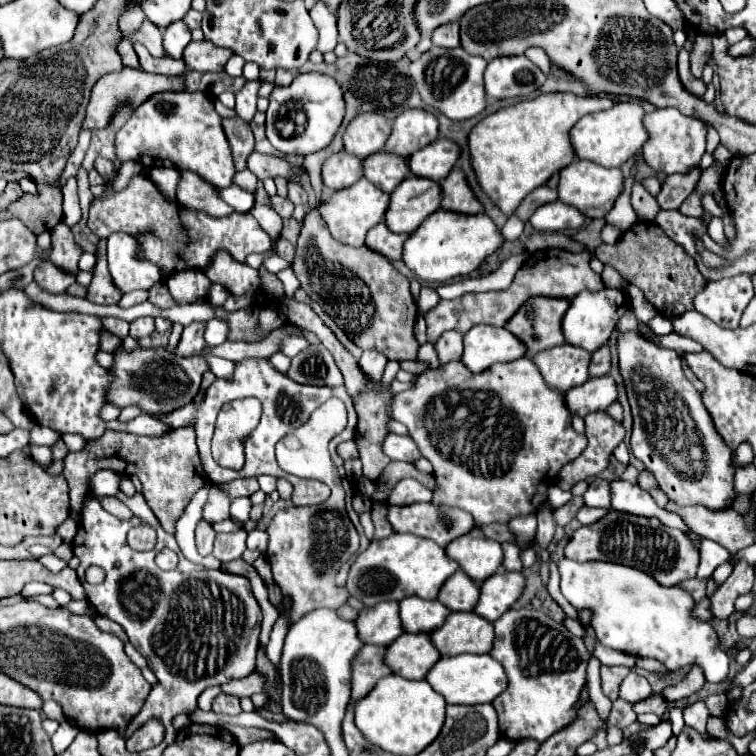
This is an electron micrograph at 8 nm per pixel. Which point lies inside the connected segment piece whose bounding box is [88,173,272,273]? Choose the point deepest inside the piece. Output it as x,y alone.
175,238

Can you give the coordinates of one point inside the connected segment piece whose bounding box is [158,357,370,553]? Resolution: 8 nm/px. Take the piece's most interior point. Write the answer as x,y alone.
286,404

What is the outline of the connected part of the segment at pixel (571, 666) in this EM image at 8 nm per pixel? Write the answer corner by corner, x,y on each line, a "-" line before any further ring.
508,609
494,621
494,633
490,655
508,675
508,689
492,701
500,719
500,735
510,741
536,739
544,743
576,717
574,705
586,683
586,645
546,613
530,609

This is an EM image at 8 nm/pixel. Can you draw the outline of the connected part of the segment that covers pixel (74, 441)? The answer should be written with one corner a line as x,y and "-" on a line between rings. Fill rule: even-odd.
64,435
64,437
62,437
62,441
66,443
68,451
80,451
86,445
86,441
80,435

